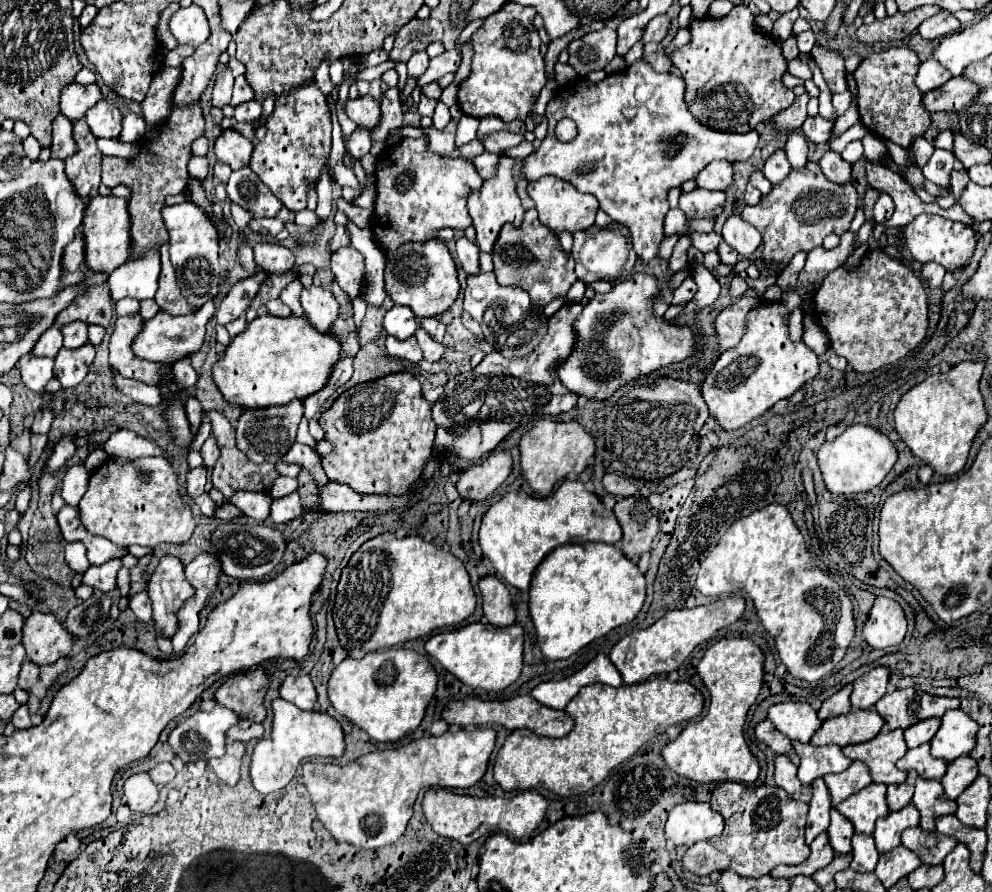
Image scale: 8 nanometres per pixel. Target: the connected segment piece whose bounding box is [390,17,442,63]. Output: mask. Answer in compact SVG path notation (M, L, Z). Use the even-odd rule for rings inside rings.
M412 19L406 23L394 41L394 49L390 53L392 61L408 61L416 51L424 51L428 43L442 39L442 25L436 19Z

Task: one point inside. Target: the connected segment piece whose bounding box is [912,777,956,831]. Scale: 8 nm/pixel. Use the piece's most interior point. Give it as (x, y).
(929, 798)

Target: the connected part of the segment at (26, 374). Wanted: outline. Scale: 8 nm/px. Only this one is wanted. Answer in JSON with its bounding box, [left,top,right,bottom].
[18,353,54,393]

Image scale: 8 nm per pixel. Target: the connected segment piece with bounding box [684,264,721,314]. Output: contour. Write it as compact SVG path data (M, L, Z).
M694 264L692 266L692 274L698 290L693 300L684 308L685 314L702 310L706 306L713 304L721 291L721 285L719 284L718 278L705 269L703 264Z

